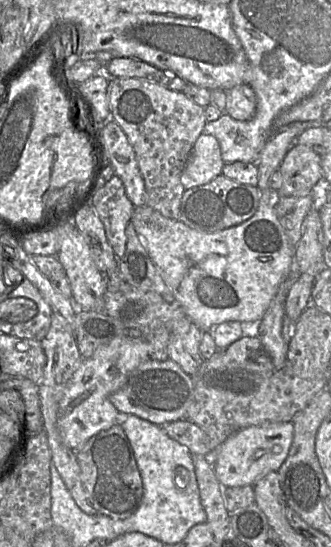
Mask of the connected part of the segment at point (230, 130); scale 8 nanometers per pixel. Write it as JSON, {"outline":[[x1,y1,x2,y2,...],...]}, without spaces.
{"outline":[[258,104,257,112,248,121,240,121,229,114,223,115,213,122,206,123,203,133,214,136,220,145,224,163,252,162,260,158,265,144,260,138,260,127,263,129,269,122,259,121,258,116,262,109]]}

